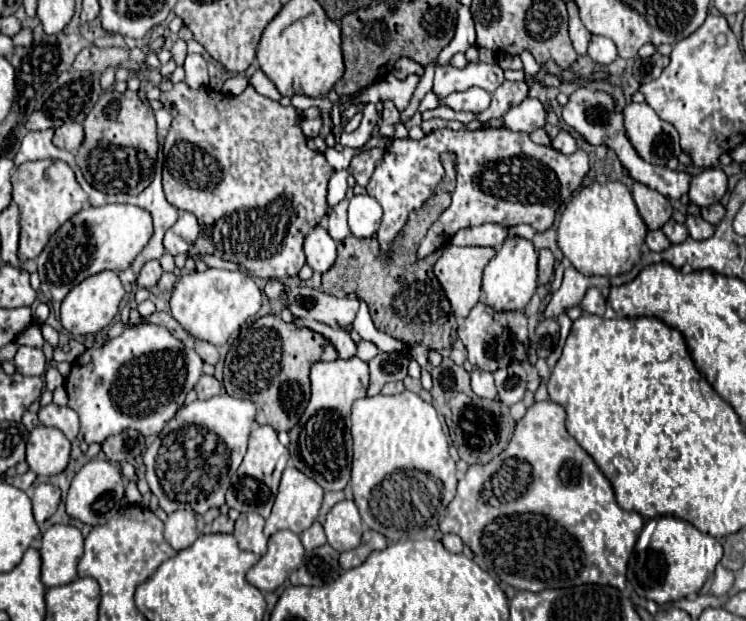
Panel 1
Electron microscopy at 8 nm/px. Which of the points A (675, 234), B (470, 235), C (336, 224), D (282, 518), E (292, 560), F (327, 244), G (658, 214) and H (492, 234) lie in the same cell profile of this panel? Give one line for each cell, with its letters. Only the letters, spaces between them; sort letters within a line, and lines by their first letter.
A
B H
C
D
E
F
G

